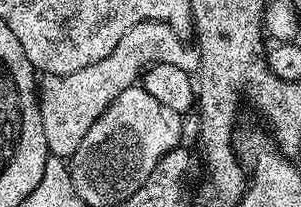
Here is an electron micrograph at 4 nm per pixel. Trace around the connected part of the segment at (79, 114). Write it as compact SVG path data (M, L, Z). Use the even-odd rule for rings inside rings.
M144 19L140 23L135 23L131 29L125 31L124 35L114 45L114 49L108 52L102 61L94 61L86 65L86 69L77 69L75 73L66 73L65 75L44 75L38 83L38 98L40 100L40 116L42 117L42 133L46 133L46 145L49 152L56 157L71 157L82 145L82 137L86 137L86 132L90 130L90 125L102 117L104 110L126 89L137 86L142 72L156 63L165 63L166 65L178 65L178 69L189 73L199 72L200 53L195 46L192 47L181 36L176 34L170 25L166 25L157 19Z

